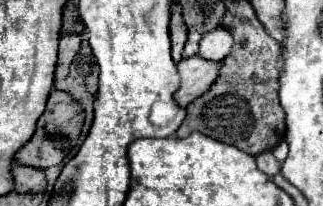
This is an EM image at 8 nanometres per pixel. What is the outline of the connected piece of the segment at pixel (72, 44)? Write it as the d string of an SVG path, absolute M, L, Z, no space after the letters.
M62 35L60 39L60 49L58 49L58 63L56 63L56 73L54 73L54 81L62 81L68 75L68 67L74 59L74 55L80 49L80 35Z

